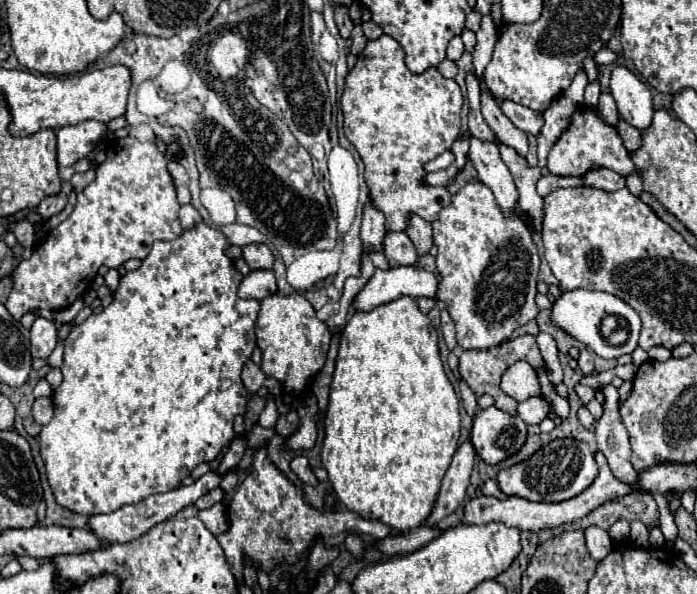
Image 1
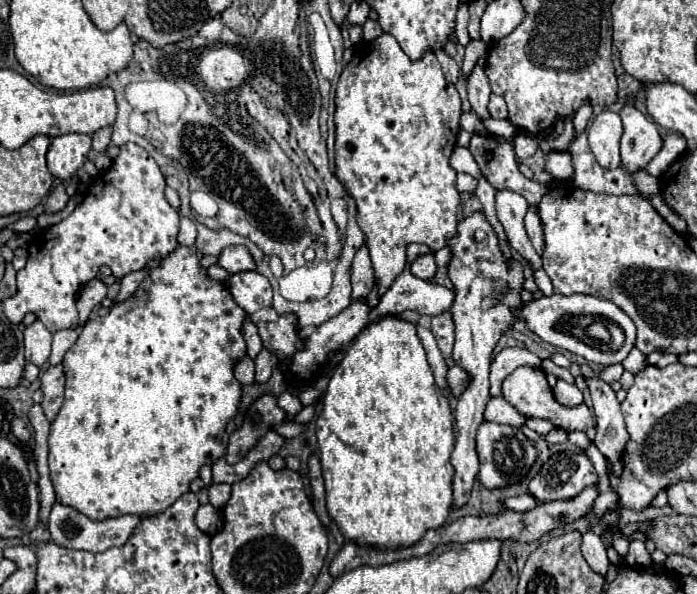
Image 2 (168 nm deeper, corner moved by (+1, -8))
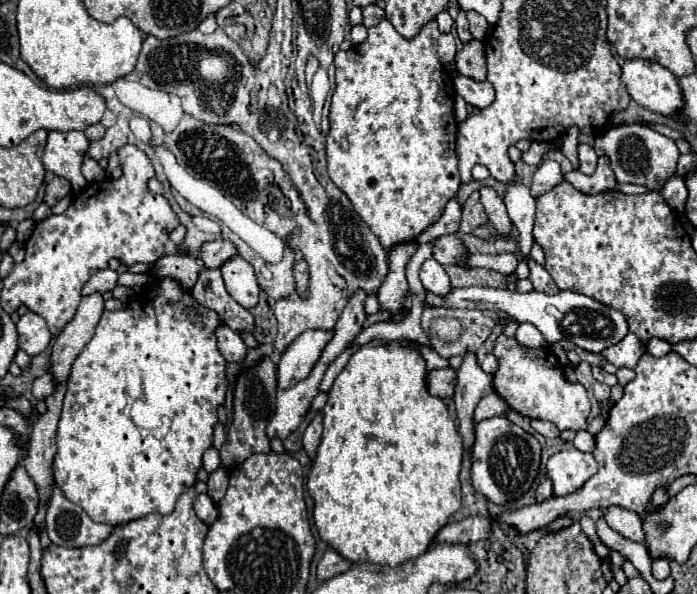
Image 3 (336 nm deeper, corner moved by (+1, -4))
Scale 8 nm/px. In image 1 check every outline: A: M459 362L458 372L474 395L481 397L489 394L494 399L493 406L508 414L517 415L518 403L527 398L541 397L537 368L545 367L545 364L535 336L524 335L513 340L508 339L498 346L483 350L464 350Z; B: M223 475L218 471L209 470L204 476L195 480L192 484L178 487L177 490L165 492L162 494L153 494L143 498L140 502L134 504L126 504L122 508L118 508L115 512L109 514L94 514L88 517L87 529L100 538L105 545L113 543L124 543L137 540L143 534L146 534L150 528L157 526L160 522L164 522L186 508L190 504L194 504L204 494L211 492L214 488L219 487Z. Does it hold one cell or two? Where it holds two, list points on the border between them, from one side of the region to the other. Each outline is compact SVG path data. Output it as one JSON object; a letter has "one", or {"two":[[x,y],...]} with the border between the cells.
{"A":{"two":[[536,369],[524,359],[519,359],[501,374],[499,387],[507,395],[519,402]]},"B":"one"}

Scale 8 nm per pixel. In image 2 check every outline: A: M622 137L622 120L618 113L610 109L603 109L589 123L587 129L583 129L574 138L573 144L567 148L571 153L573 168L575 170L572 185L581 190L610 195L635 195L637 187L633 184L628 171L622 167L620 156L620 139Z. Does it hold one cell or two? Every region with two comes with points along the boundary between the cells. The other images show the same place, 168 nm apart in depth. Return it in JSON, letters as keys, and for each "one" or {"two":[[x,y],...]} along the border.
{"A":{"two":[[586,129],[588,146],[596,161],[606,168],[621,167]]}}

